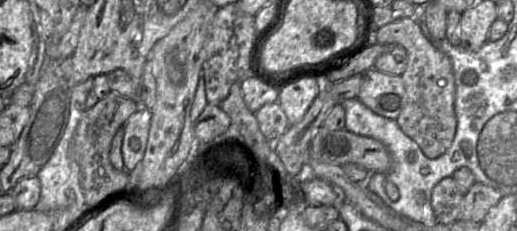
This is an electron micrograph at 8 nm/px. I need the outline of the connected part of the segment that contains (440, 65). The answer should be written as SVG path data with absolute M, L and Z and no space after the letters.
M404 18L377 29L376 44L397 44L407 51L407 65L401 75L407 103L396 121L401 130L414 140L431 159L443 155L452 145L456 129L455 78L450 58L423 33L415 18Z

